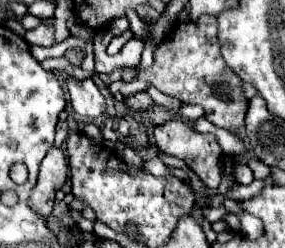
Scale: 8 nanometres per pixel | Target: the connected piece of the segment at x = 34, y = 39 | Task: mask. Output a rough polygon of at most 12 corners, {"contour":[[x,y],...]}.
{"contour":[[39,24],[25,40],[37,46],[55,44],[55,26]]}

